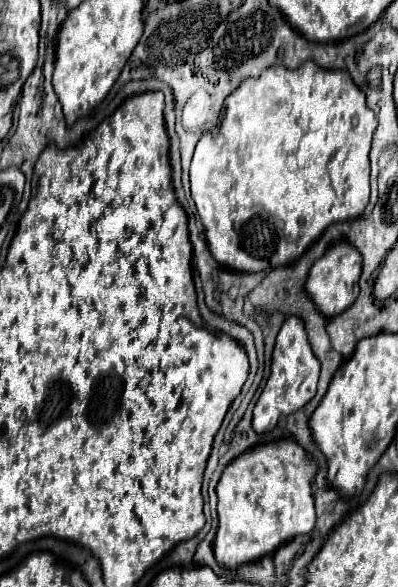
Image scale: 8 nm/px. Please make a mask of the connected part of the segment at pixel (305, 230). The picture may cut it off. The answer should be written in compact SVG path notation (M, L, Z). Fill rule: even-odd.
M303 62L299 68L289 70L285 66L271 66L261 72L257 78L247 78L235 92L231 92L225 100L225 110L219 120L217 132L215 134L205 134L201 142L195 148L193 162L191 162L191 198L195 202L197 214L205 226L205 236L207 244L211 248L211 256L225 268L231 268L235 272L263 272L279 266L287 266L293 260L297 260L321 234L327 226L343 220L351 220L363 214L363 210L369 204L369 148L371 148L371 136L377 128L377 120L373 112L367 108L367 98L365 92L353 82L349 72L345 70L323 70L315 62ZM271 194L271 198L279 198L277 202L271 200L271 206L279 204L281 208L281 218L275 218L273 214L267 216L265 220L265 196Z

